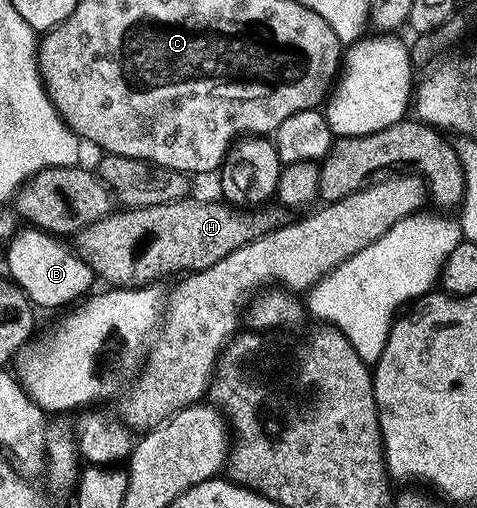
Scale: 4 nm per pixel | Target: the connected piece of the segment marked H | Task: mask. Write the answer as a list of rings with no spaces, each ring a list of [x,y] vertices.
[[[187,197],[168,204],[112,211],[100,221],[77,232],[74,243],[78,254],[93,269],[95,276],[108,282],[105,284],[112,287],[144,287],[182,270],[184,273],[192,273],[210,268],[217,261],[222,261],[227,255],[240,249],[241,245],[266,234],[272,226],[279,224],[281,219],[272,207],[250,210],[237,208],[220,199],[202,202]]]

